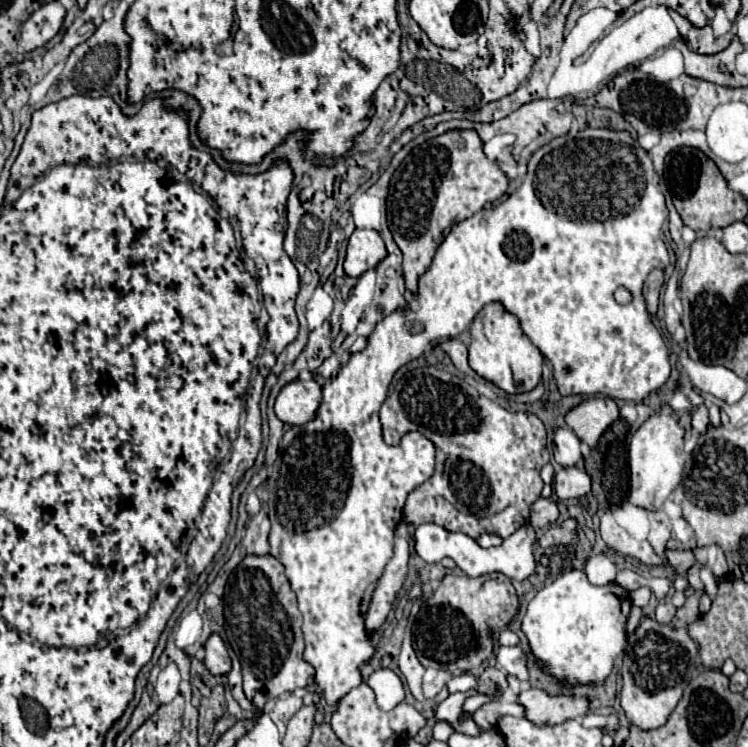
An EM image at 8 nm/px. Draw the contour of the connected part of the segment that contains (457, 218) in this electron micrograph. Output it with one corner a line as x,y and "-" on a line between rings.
449,130
415,146
395,170
387,196
387,222
403,252
403,276
409,292
417,292
419,276
429,268
447,232
483,206
501,198
509,178
483,152
483,140
473,130

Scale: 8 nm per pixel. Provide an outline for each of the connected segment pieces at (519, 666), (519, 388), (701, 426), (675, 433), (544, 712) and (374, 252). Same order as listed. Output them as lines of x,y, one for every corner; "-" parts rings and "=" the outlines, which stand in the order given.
501,646
497,650
497,664
499,664
499,668
503,668
505,672
513,674
519,680
529,678
527,668
525,668
525,656
523,656
523,650
519,646
511,646
511,648
=
499,302
487,304
471,324
471,344
469,344
469,364
485,380
497,384
509,394
527,392
537,386
541,380
543,354
539,348
525,336
517,316
505,312
505,306
=
701,404
701,406
697,406
697,410
693,412
693,428
695,430
699,430
701,434
707,430
707,424
709,424
709,414
707,414
707,406
705,404
=
663,404
661,410
657,414
651,414
651,418
647,418
643,422
643,426
635,432
633,440
629,444
629,468
631,479
631,492
629,492
629,502
649,508
649,510
659,510
663,506
663,500
677,488
677,484
681,482
683,476
683,466
685,466
685,458
687,452
683,450
685,446
685,428
681,428
679,418
675,416
675,410
669,404
=
535,688
521,692
517,702
525,708
525,718
537,726
555,726
587,714
587,700
569,696
551,698
543,690
=
355,230
349,238
347,258
345,258
345,272
347,276
359,278
365,270
377,266
387,256
383,238
377,230

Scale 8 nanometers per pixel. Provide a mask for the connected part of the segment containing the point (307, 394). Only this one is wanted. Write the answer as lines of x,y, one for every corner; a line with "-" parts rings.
293,380
285,384
275,402
275,414
285,424
305,424
313,420
321,402
321,388
315,380

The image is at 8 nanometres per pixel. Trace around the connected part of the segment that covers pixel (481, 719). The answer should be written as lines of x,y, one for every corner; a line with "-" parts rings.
495,700
495,702
487,702
483,704
481,708
477,708
473,714
461,714
461,722
465,720
473,720
479,730
491,730
497,726
497,720
501,716
523,716
523,708
517,704
517,702
501,702
501,700

